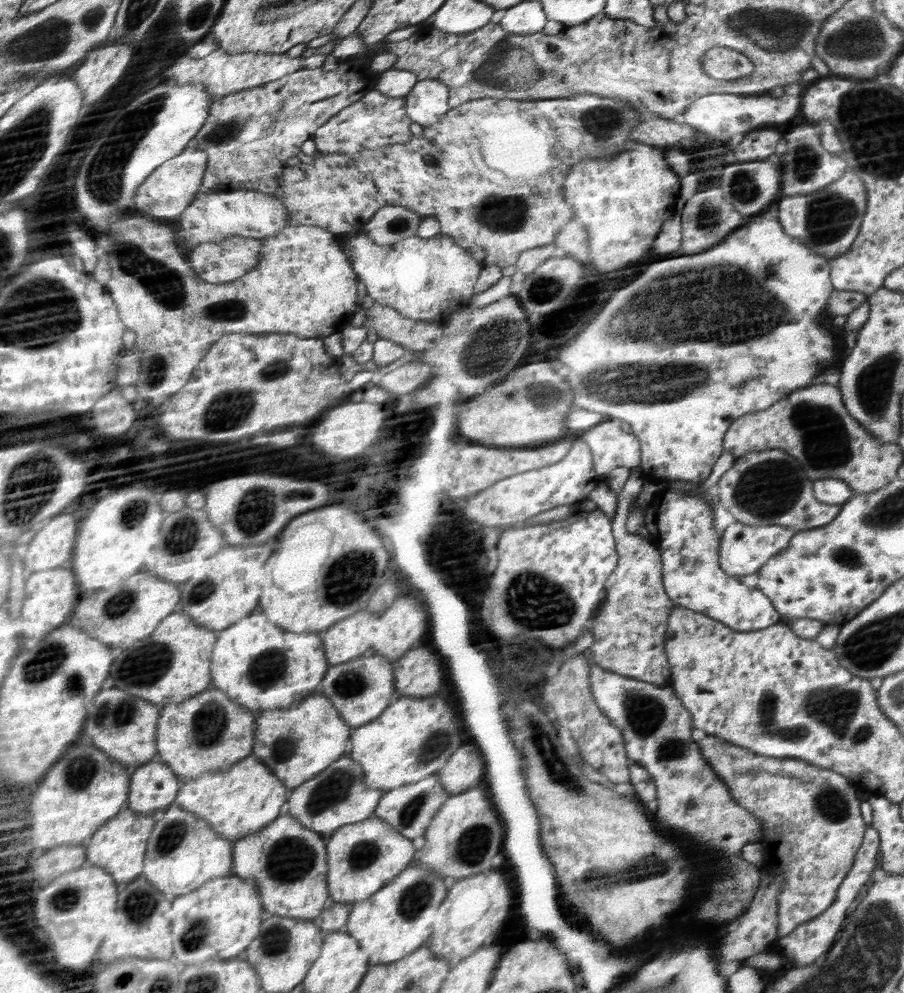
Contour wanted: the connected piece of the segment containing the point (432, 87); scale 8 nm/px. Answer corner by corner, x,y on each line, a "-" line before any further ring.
441,80
418,81
405,96
409,117
423,127
440,121
451,109
449,94
449,86

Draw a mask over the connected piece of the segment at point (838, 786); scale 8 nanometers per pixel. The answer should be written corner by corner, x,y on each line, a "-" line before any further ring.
706,735
705,738
698,740
697,744
705,754
705,758
709,760
710,766
714,768
714,771
717,772
718,776
725,782
726,786
733,794
732,798
734,798
738,804
744,806
750,814
754,814
754,818
758,818
758,820
762,822
762,826
764,826
765,836
762,837
761,844
764,847
765,859
760,870
768,870
768,872
772,872
774,876
782,876
784,880
782,881
782,891
780,891
780,895
778,895
777,934
779,937
786,936
786,934
790,934
790,932
797,926
800,926
800,924
804,924
804,922
816,918
816,916
822,914
826,908
832,906
832,902
836,900
840,883
852,868
852,862
854,862
856,852
858,852
858,848
860,848
862,844
864,830
866,830
866,822
864,822
862,816
860,816
860,800
856,797
855,785
853,785
845,775
838,774
838,771
814,766
812,763
802,760
772,758
764,754
756,754
756,752
748,750
748,748
736,746
714,735

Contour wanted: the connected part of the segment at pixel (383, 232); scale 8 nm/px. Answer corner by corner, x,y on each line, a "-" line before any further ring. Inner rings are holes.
394,204
377,210
362,229
378,246
392,246
418,234
421,221
416,211

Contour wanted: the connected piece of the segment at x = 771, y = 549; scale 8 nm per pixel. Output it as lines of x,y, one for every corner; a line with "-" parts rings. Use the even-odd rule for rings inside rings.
742,522
730,524
721,534
720,564
722,570
730,576
756,575
770,558
784,550
789,540
797,533
792,526
749,526

